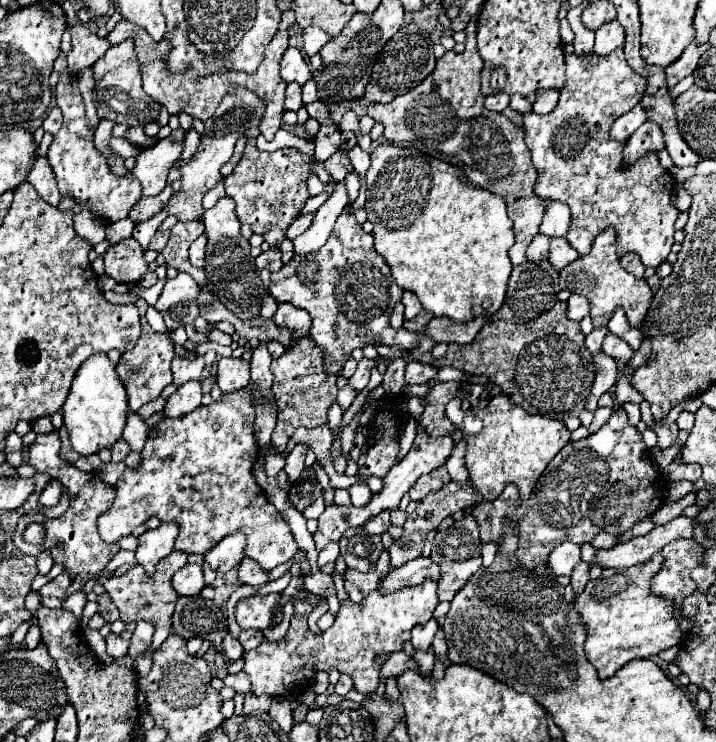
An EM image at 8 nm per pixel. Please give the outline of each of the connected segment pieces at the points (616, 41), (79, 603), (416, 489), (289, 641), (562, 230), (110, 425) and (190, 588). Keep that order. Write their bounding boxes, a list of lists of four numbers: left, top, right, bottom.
[[593,21,625,55],[63,591,87,621],[409,467,451,501],[243,579,437,695],[541,201,571,237],[63,353,131,455],[173,565,205,597]]

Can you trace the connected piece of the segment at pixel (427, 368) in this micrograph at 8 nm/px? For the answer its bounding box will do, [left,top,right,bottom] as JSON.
[405,361,439,385]

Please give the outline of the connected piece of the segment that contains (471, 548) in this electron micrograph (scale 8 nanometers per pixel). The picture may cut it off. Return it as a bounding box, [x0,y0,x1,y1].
[431,513,481,601]

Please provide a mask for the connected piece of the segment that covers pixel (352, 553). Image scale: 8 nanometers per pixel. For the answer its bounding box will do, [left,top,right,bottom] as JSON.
[341,527,383,571]

